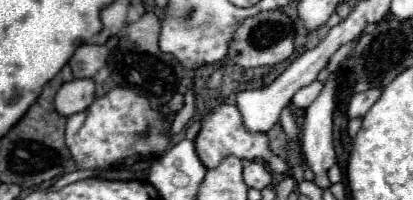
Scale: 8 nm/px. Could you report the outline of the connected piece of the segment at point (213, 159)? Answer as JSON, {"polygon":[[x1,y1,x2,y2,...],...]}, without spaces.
{"polygon":[[218,104,214,108,214,112,208,118,202,120,202,130,200,130,198,138,196,138,196,152,200,154,200,160,204,162,206,168,218,166,220,160,226,158,226,156,236,156,236,158,242,158,242,160,264,158,270,169,277,174,285,175,290,170,287,161,274,155,271,149,268,148,268,136,266,134,248,134,244,130,242,120,240,120,240,112,232,104]]}

